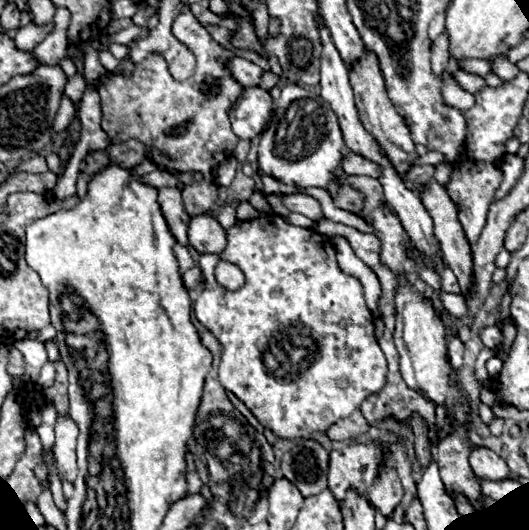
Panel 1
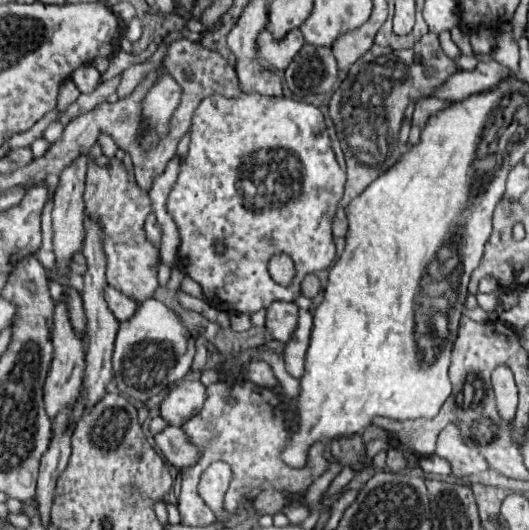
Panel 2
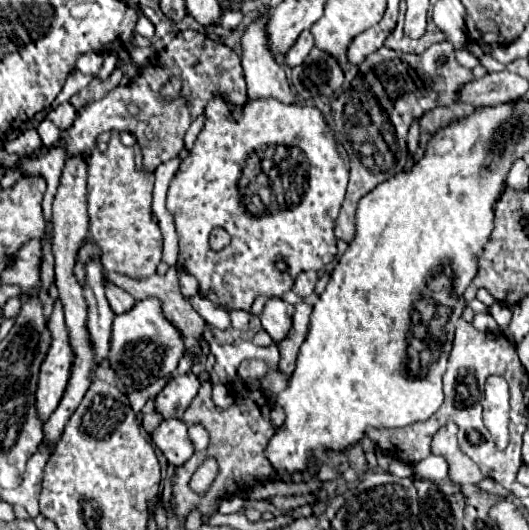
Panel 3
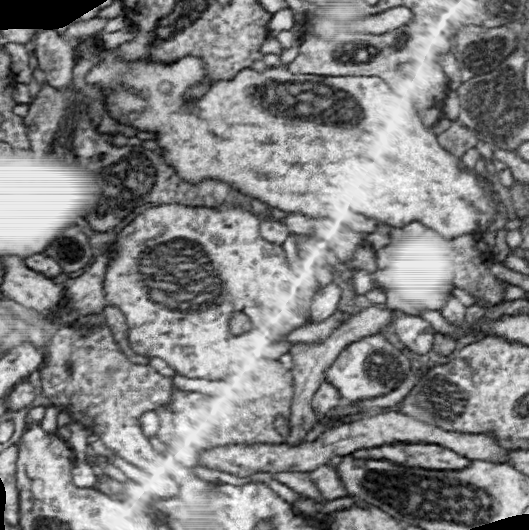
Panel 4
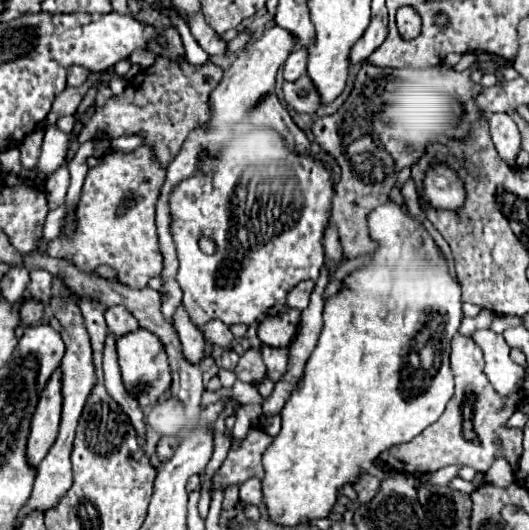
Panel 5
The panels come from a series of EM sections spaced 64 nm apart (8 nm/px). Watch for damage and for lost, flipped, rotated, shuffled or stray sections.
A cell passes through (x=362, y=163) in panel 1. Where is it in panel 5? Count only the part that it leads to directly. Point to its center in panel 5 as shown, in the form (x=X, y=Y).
(x=121, y=322)

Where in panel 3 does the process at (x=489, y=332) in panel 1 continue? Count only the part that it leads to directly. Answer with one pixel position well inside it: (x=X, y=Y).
(x=90, y=63)

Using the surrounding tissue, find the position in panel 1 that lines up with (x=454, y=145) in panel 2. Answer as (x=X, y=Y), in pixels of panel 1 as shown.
(x=145, y=471)

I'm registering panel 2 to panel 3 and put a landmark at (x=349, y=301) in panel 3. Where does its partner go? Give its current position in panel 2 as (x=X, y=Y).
(x=351, y=300)

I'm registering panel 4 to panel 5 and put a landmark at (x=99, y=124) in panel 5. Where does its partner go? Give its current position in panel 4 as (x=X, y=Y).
(x=127, y=452)

